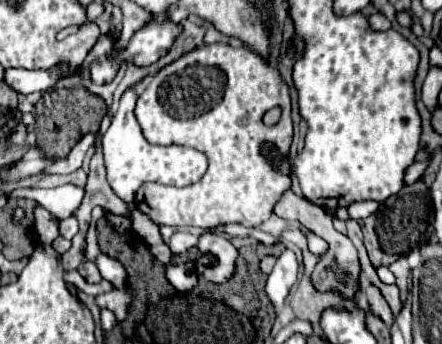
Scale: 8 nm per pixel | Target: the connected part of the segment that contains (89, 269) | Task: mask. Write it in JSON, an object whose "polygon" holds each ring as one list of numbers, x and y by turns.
{"polygon":[[88,260,88,262,82,262,82,264,78,266,78,272,82,274,82,278,84,278,88,284,98,284,98,282,102,280,96,264,90,262,90,260]]}

